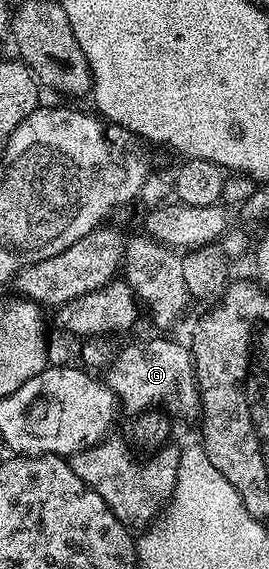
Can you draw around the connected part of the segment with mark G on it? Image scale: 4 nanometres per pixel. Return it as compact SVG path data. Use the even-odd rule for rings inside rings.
M158 335L155 341L146 341L143 345L128 345L124 349L119 348L113 361L105 370L104 382L118 398L121 408L137 415L143 410L161 406L166 413L178 417L197 418L202 411L202 400L198 394L198 384L194 374L194 356L185 344L178 341L165 341L165 336Z

